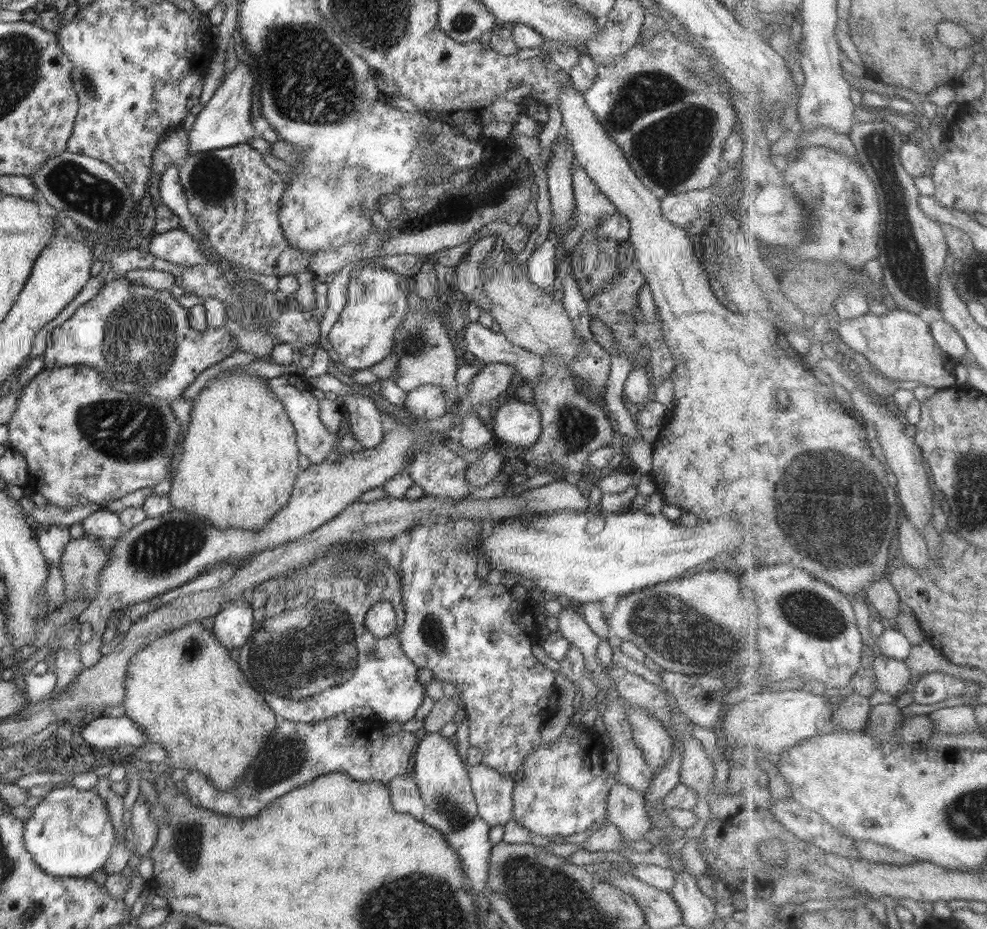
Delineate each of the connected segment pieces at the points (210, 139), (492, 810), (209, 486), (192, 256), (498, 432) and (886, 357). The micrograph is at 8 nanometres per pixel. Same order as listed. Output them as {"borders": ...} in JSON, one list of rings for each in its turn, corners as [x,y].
{"borders":[[[[238,61],[236,67],[220,83],[209,102],[202,107],[195,122],[192,123],[192,129],[187,132],[188,155],[236,146],[246,143],[250,137],[261,136],[261,132],[258,132],[250,123],[254,118],[250,107],[254,83],[256,81],[252,66]]],[[[485,764],[465,767],[471,781],[471,790],[477,802],[477,813],[489,826],[504,825],[513,820],[514,780]]],[[[236,366],[220,373],[194,397],[190,424],[183,434],[184,451],[175,463],[176,474],[171,479],[171,489],[167,495],[173,509],[204,519],[220,530],[241,528],[258,531],[289,503],[300,471],[300,453],[294,425],[284,405],[270,391],[268,380],[248,376],[242,368]]],[[[180,226],[169,232],[152,234],[150,239],[149,252],[156,258],[183,266],[203,265],[206,262],[192,234]]],[[[518,397],[502,404],[493,418],[493,434],[504,442],[527,447],[533,445],[539,437],[539,410],[532,403],[520,401]]],[[[893,306],[891,312],[884,314],[884,316],[870,313],[866,316],[860,316],[860,318],[854,318],[854,320],[841,319],[833,311],[832,314],[836,318],[835,330],[842,340],[857,352],[865,355],[872,364],[881,370],[886,378],[896,381],[920,382],[926,387],[934,387],[938,390],[960,385],[957,378],[957,360],[938,344],[931,324],[926,322],[922,316],[896,306]]]]}

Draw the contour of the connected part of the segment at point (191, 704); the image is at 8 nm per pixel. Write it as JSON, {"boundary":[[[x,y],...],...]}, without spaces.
{"boundary":[[[195,620],[190,624],[181,626],[178,630],[173,630],[164,636],[155,640],[152,644],[141,648],[137,654],[130,659],[128,665],[127,675],[125,678],[125,695],[123,698],[123,705],[126,709],[126,717],[132,719],[148,737],[150,743],[156,743],[164,747],[168,760],[163,764],[163,768],[174,770],[176,768],[186,768],[192,772],[198,772],[202,776],[206,776],[210,783],[216,787],[217,791],[230,791],[249,769],[249,766],[258,757],[264,743],[268,741],[268,736],[274,733],[276,729],[278,717],[270,709],[270,705],[265,701],[262,693],[259,693],[247,680],[245,674],[240,670],[239,664],[236,660],[230,657],[230,650],[222,646],[216,640],[213,629],[206,629],[202,626],[201,621]]]}

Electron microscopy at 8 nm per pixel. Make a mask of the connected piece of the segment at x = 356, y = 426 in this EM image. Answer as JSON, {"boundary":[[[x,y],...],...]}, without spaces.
{"boundary":[[[353,392],[339,395],[344,413],[348,414],[350,432],[357,438],[359,448],[369,449],[381,444],[384,428],[376,401]]]}

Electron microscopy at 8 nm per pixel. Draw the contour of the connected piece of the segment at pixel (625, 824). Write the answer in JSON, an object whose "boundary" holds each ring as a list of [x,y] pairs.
{"boundary":[[[616,782],[606,798],[607,820],[615,824],[628,841],[645,840],[644,835],[654,827],[640,792]]]}

